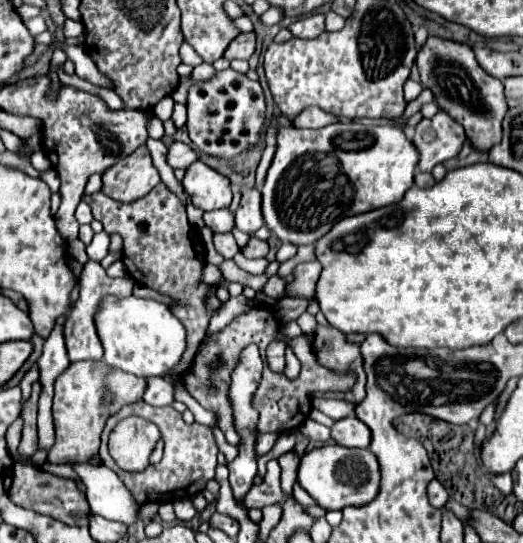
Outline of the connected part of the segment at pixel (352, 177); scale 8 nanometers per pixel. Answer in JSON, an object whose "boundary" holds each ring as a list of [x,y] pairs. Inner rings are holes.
{"boundary":[[[336,123],[336,125],[328,125],[320,131],[312,131],[312,129],[292,129],[292,127],[278,127],[276,129],[276,155],[272,159],[272,165],[268,169],[266,175],[266,183],[262,189],[262,213],[264,213],[264,221],[266,227],[280,239],[280,241],[288,241],[292,245],[310,245],[316,243],[322,235],[326,235],[340,219],[344,217],[352,217],[358,213],[366,213],[370,209],[380,209],[386,205],[394,205],[398,203],[404,193],[412,187],[414,183],[414,169],[418,165],[418,149],[414,147],[412,141],[406,139],[402,127],[390,127],[390,125],[362,125],[362,123]]]}

